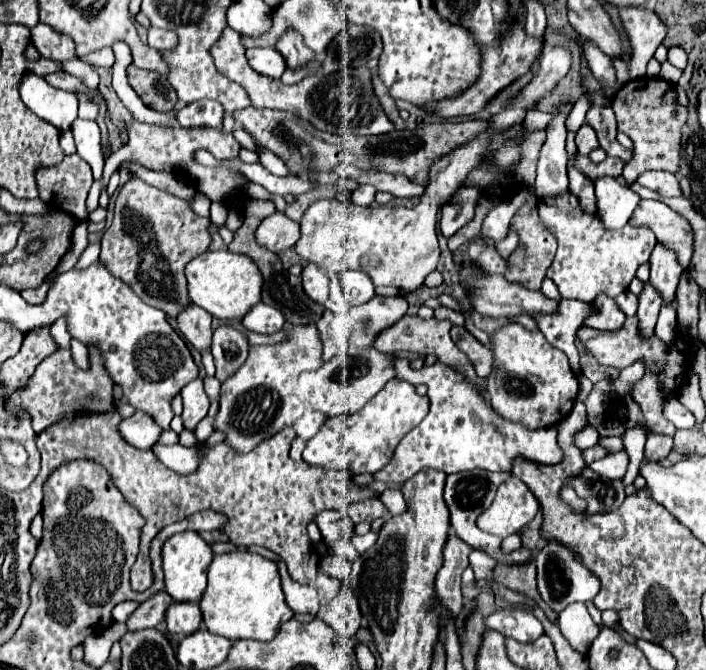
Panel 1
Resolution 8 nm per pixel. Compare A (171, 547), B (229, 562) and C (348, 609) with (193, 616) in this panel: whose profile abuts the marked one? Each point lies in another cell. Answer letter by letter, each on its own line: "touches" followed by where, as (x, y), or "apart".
A: touches (186, 601)
B: touches (201, 614)
C: apart

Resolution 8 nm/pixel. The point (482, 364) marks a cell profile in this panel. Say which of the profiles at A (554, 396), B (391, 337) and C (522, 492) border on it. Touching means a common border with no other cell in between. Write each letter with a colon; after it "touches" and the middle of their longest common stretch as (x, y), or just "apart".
A: touches (493, 362)
B: touches (458, 347)
C: apart

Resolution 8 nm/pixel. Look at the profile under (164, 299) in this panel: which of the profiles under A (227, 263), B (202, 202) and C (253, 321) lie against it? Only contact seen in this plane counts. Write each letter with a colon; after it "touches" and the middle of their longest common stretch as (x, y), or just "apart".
A: touches (186, 277)
B: touches (196, 213)
C: apart

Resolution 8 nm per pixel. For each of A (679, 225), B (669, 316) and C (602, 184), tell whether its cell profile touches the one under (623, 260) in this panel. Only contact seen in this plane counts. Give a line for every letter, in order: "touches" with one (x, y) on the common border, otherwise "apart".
A: touches (647, 227)
B: apart
C: touches (605, 226)

